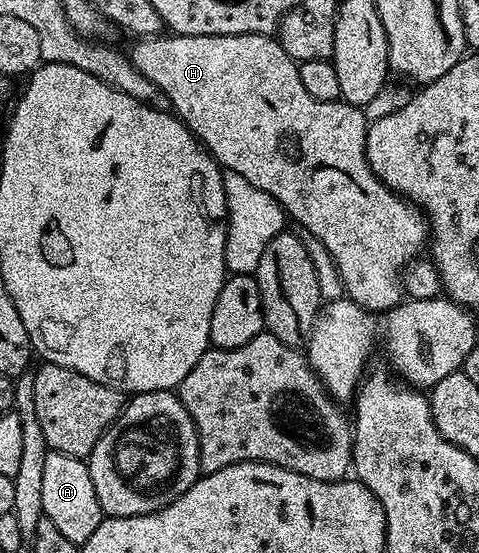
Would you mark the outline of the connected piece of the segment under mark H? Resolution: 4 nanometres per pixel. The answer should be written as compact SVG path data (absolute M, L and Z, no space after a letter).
M158 34L152 38L141 38L136 41L137 45L127 52L130 60L136 68L143 69L147 78L159 86L163 94L167 94L169 108L179 117L193 135L205 145L205 148L213 155L213 159L221 165L222 169L243 174L247 182L259 186L259 190L267 190L271 198L281 203L286 217L293 220L304 231L315 234L319 242L323 242L325 252L335 262L335 266L341 275L341 285L345 288L345 296L355 301L360 308L366 308L374 314L384 314L396 308L403 300L403 273L414 260L422 255L421 247L427 244L427 221L425 213L416 204L409 203L403 196L392 192L384 182L373 173L367 162L365 153L365 133L367 131L367 119L360 107L355 104L347 104L341 100L331 102L318 102L307 94L303 87L303 81L299 78L297 69L298 61L293 60L285 53L280 39L272 35L260 36L259 34L235 34L234 36L179 36L176 34Z

